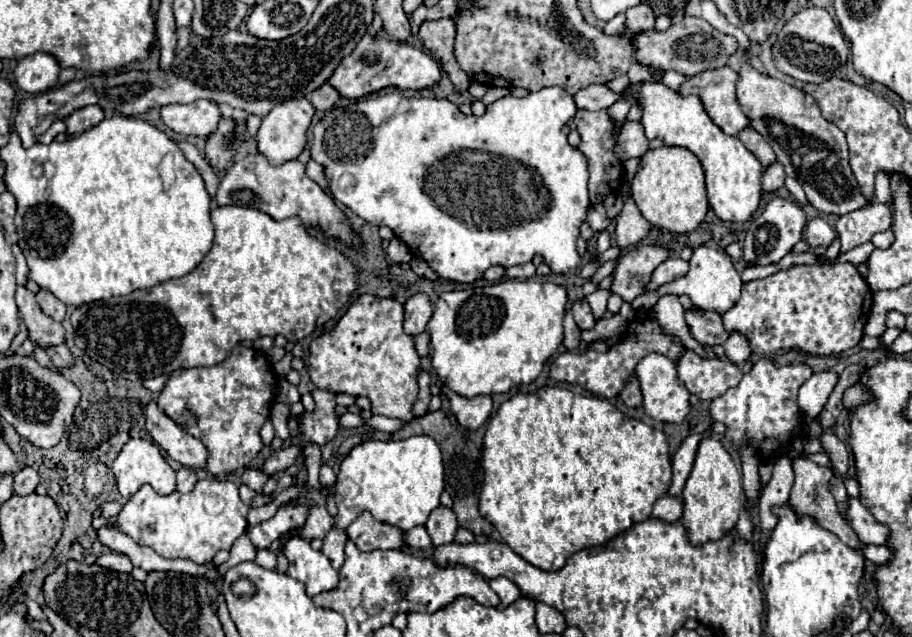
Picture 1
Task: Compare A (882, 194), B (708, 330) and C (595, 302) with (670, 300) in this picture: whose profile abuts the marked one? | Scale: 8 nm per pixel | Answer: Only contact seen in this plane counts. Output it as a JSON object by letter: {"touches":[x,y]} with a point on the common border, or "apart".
{"A":"apart","B":{"touches":[693,334]},"C":"apart"}

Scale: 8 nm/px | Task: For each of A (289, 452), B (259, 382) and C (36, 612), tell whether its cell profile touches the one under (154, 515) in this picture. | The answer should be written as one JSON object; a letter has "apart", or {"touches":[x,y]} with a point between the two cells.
{"A":"apart","B":{"touches":[220,477]},"C":"apart"}

